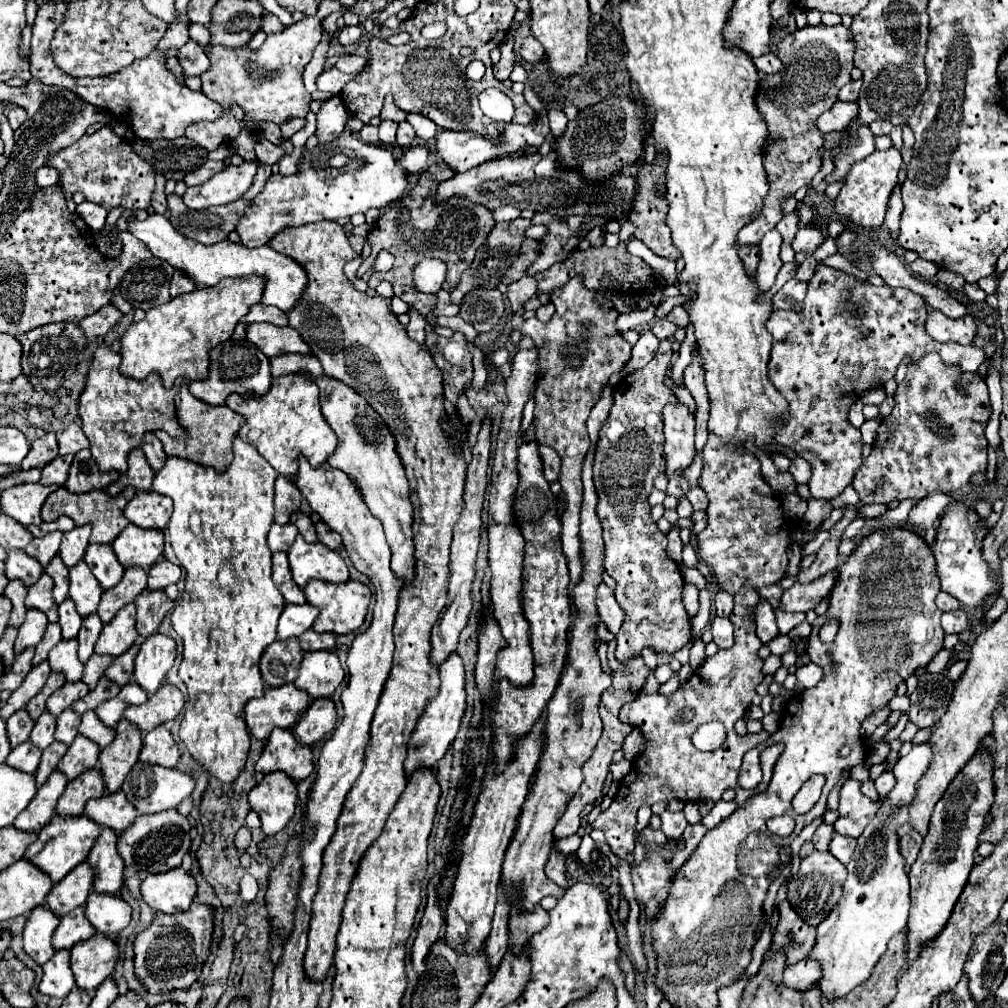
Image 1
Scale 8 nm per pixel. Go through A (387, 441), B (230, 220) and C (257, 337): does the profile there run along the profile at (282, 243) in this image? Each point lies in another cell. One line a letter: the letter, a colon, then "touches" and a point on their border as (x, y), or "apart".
A: touches (399, 457)
B: apart
C: touches (301, 337)

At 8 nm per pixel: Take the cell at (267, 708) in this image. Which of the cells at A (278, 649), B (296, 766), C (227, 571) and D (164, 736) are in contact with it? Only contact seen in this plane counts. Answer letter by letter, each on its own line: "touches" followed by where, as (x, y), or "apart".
A: touches (279, 686)
B: touches (274, 730)
C: touches (244, 715)
D: apart

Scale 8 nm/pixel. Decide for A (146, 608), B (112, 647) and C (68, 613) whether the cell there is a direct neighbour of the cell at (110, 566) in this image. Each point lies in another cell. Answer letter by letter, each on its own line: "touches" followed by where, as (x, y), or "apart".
A: apart
B: apart
C: apart

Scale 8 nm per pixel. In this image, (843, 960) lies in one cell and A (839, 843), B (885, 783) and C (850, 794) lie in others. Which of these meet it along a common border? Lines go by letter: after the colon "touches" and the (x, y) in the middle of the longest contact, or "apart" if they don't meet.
A: touches (853, 852)
B: touches (894, 782)
C: touches (870, 821)

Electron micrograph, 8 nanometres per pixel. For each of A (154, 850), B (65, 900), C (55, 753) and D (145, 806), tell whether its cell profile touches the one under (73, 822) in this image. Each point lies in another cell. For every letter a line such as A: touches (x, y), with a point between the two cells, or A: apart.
A: apart
B: touches (68, 873)
C: apart
D: apart

